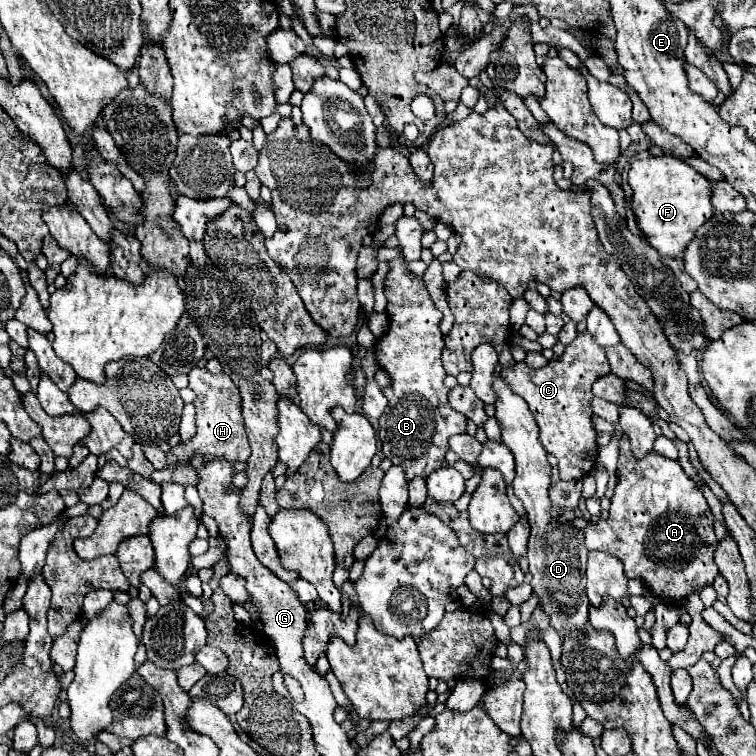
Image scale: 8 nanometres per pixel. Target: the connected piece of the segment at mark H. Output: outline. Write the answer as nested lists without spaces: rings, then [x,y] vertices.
[[[193,367],[189,373],[189,387],[197,393],[195,399],[195,411],[197,411],[197,433],[195,437],[179,447],[173,447],[167,455],[167,467],[171,467],[175,461],[185,461],[195,453],[201,453],[205,461],[213,457],[227,457],[229,461],[247,461],[251,453],[251,445],[245,433],[245,421],[241,413],[241,395],[235,383],[227,373],[209,373],[205,367]]]

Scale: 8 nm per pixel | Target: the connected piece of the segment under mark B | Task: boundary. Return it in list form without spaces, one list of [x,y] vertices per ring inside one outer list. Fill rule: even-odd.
[[[403,259],[389,261],[389,273],[385,279],[385,297],[387,297],[387,317],[389,317],[389,327],[385,335],[377,341],[377,363],[381,369],[385,369],[391,377],[391,387],[383,389],[385,397],[389,399],[389,407],[383,411],[379,417],[379,439],[383,445],[383,455],[393,461],[393,465],[405,467],[405,477],[407,481],[413,479],[415,475],[427,477],[431,471],[441,469],[447,465],[445,453],[449,451],[447,439],[453,433],[465,433],[465,415],[451,409],[447,401],[449,389],[445,387],[445,369],[441,365],[441,351],[443,351],[443,335],[439,331],[439,321],[441,321],[441,311],[435,309],[425,283],[421,277],[415,277]]]

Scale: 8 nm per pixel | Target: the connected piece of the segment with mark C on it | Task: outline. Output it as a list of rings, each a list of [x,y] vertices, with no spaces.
[[[587,331],[579,333],[567,345],[567,349],[565,349],[565,353],[560,357],[560,360],[557,359],[555,361],[555,359],[551,359],[541,369],[531,369],[525,363],[515,363],[511,369],[509,367],[501,367],[501,375],[509,381],[509,385],[513,387],[513,391],[527,401],[531,413],[535,415],[535,421],[539,425],[539,441],[543,443],[543,447],[545,447],[547,453],[553,453],[557,457],[557,461],[559,461],[557,467],[559,467],[561,481],[581,479],[587,473],[591,473],[591,469],[595,467],[595,459],[597,459],[595,437],[597,437],[597,431],[591,425],[591,397],[593,397],[591,385],[593,385],[593,381],[597,377],[607,375],[607,373],[611,373],[611,369],[609,369],[605,351],[603,351],[603,347],[599,347],[593,341],[593,337]]]

